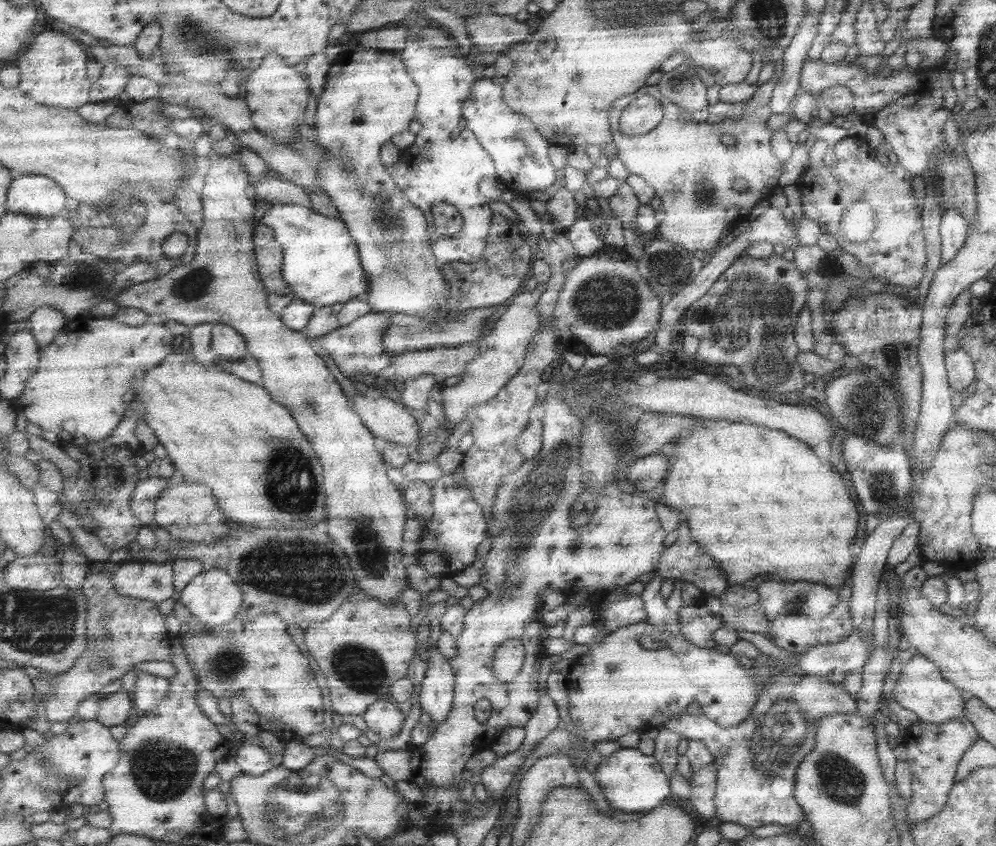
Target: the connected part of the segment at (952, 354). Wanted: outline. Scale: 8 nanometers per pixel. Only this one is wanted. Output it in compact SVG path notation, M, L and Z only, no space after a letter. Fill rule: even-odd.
M960 347L945 354L947 381L955 392L963 392L975 378L975 368L971 356Z

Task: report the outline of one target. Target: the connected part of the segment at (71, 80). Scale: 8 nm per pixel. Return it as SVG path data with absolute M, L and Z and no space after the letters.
M44 31L29 44L16 63L21 68L21 85L36 102L56 108L80 110L90 104L92 80L88 78L90 54L62 31Z

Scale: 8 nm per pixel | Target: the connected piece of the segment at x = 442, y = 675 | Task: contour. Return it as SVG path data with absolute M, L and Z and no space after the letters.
M429 646L429 671L423 681L420 694L422 711L431 716L434 728L448 720L454 710L457 690L456 672L448 659L439 650L439 646Z

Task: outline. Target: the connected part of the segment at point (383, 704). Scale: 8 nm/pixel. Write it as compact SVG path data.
M391 699L376 702L363 717L369 728L383 740L390 740L400 734L407 718L398 703Z

